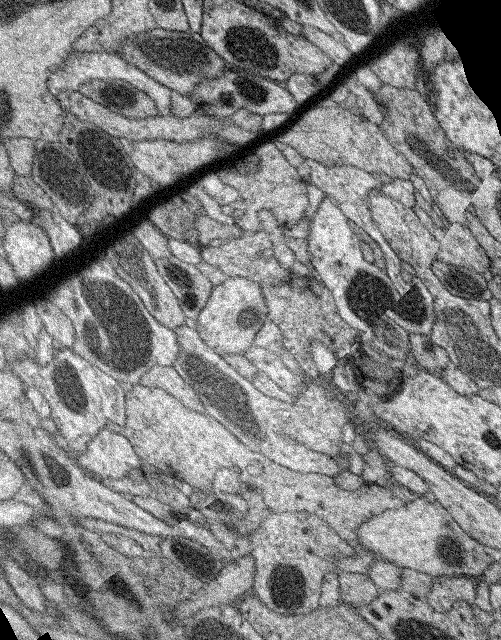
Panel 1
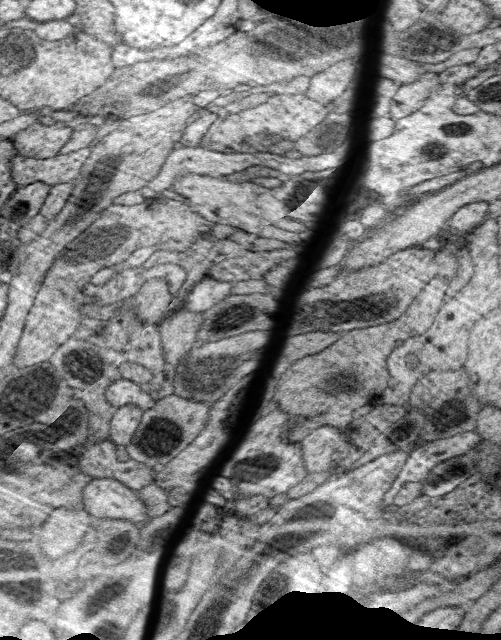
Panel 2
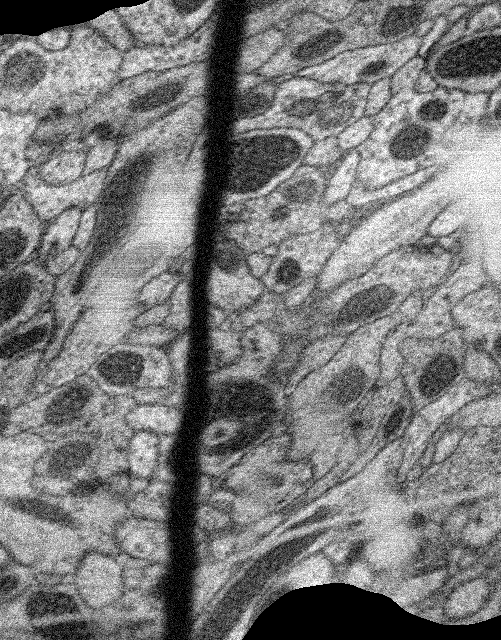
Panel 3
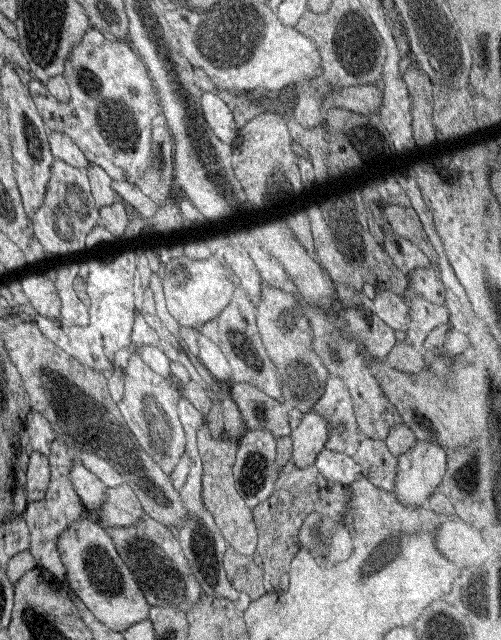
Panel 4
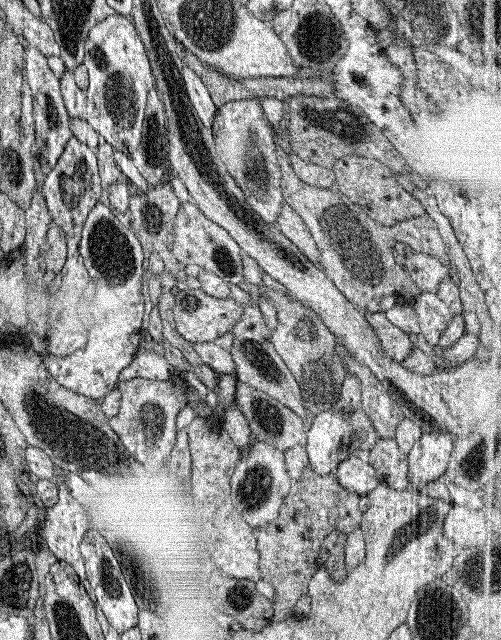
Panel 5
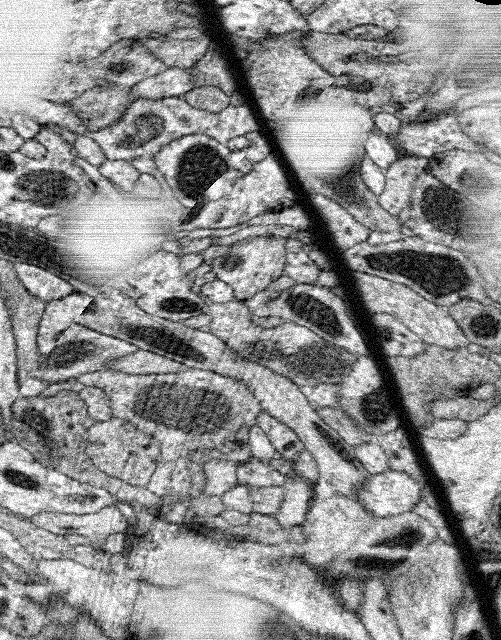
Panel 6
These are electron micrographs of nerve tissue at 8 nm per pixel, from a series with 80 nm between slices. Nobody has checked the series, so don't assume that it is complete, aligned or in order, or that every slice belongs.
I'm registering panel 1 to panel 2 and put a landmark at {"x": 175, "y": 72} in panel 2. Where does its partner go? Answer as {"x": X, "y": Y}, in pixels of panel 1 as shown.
{"x": 433, "y": 151}

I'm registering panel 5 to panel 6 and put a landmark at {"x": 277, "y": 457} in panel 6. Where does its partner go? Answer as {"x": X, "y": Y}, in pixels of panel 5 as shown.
{"x": 413, "y": 333}

